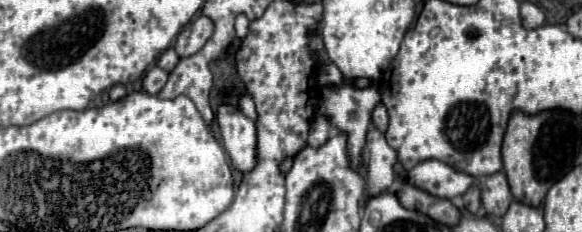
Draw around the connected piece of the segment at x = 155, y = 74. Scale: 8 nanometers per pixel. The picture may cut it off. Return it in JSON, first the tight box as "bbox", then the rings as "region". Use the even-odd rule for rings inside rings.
{"bbox":[143,66,167,94],"region":[[[153,66],[143,78],[143,90],[147,94],[157,94],[165,82],[167,82],[167,72],[161,70],[159,66]]]}

